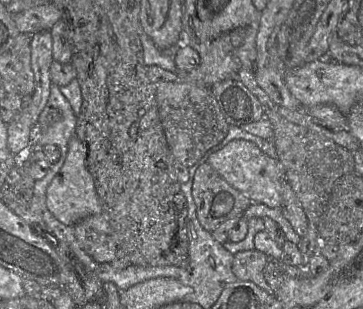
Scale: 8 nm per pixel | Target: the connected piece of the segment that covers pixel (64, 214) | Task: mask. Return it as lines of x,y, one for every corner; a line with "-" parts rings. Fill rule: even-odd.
75,135
69,140
63,165
47,188
46,205
55,218
65,225
74,225
90,215
102,213
93,177
86,167
85,149

